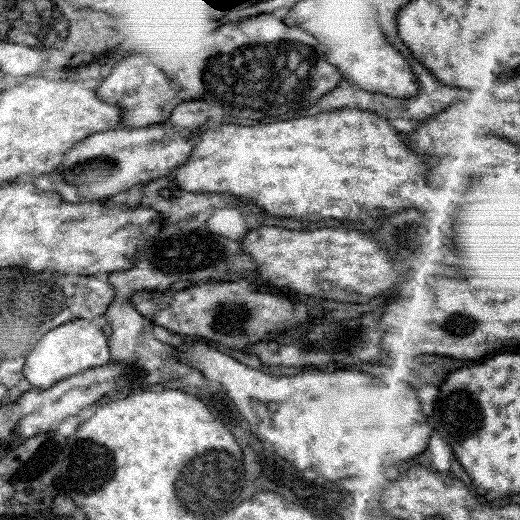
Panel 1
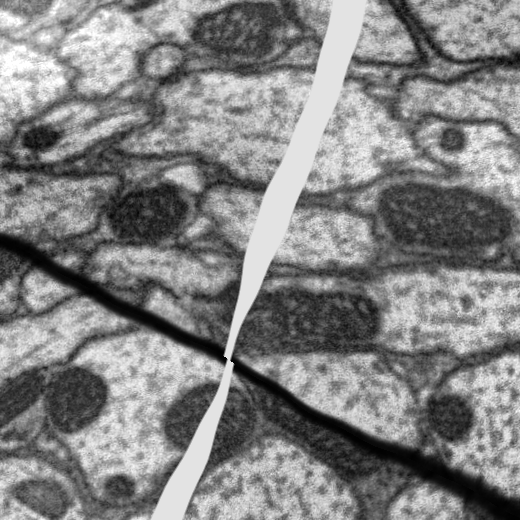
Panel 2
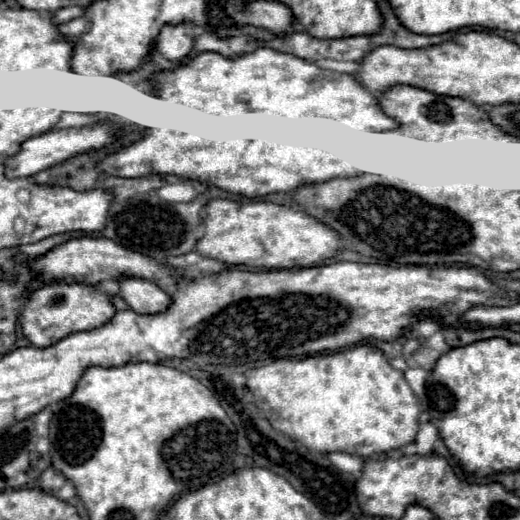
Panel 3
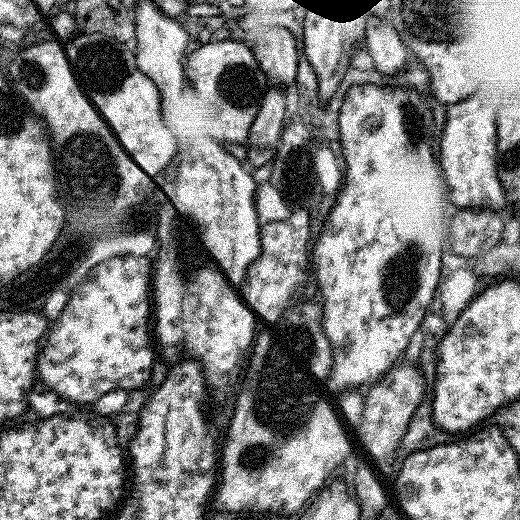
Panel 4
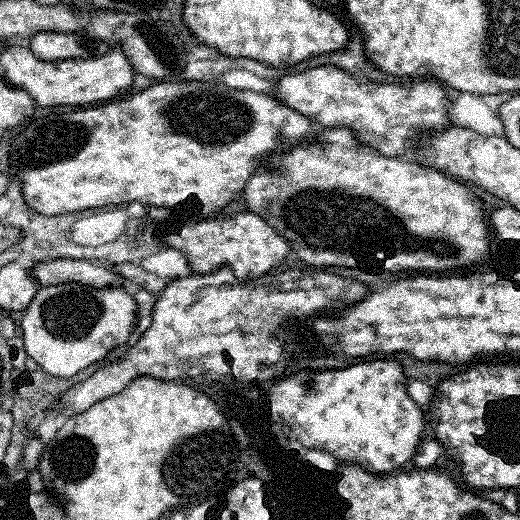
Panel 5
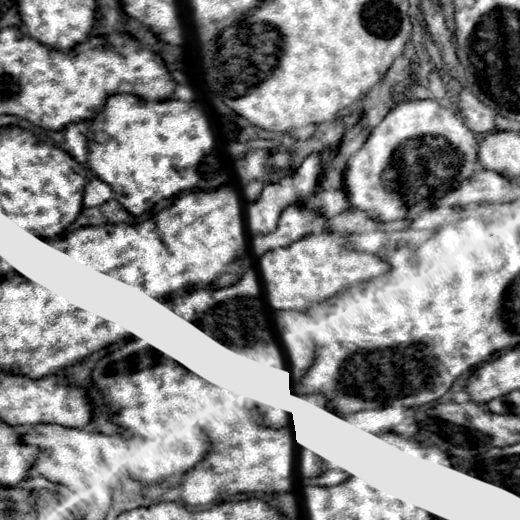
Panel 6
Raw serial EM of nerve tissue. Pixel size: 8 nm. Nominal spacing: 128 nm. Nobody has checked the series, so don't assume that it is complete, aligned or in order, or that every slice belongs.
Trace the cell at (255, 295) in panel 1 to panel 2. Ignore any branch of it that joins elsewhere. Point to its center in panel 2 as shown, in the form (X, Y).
(181, 271)

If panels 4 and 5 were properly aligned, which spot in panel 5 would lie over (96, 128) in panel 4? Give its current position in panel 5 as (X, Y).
(157, 464)

